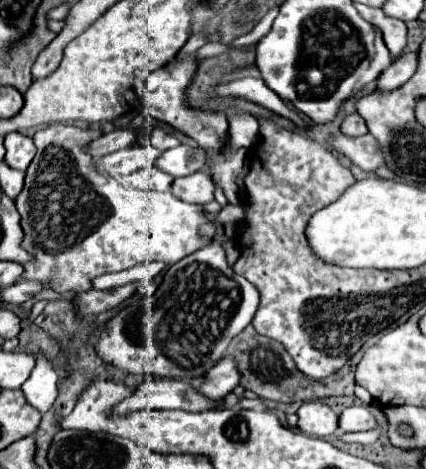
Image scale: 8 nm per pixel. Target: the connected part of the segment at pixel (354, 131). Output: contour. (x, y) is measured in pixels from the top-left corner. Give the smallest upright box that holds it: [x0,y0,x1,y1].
[341,113,367,137]

